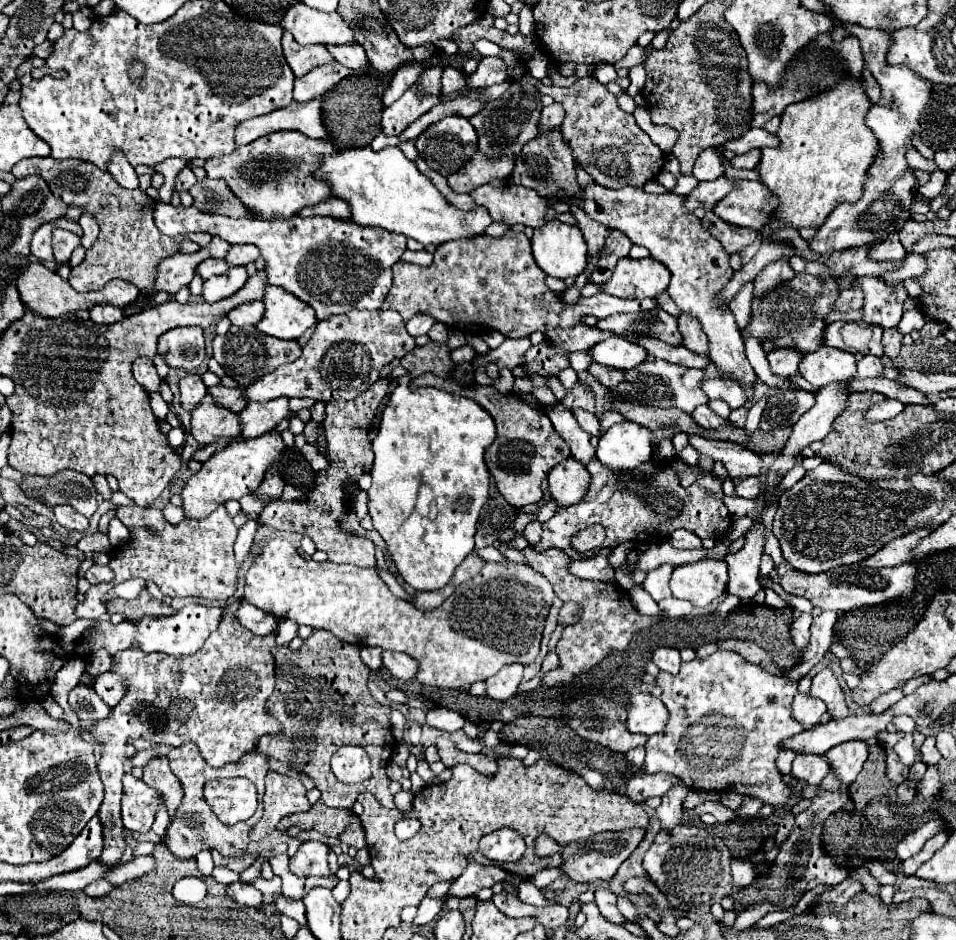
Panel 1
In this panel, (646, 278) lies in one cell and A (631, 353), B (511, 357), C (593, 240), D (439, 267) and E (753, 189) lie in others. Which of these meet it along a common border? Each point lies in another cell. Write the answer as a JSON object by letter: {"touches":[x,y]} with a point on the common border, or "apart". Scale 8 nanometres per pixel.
{"A":"apart","B":"apart","C":"apart","D":{"touches":[626,298]},"E":"apart"}

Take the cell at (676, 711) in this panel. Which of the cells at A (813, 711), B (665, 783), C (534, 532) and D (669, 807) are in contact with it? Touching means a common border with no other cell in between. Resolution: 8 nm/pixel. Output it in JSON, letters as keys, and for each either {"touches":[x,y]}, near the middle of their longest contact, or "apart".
{"A":{"touches":[793,716]},"B":{"touches":[664,772]},"C":"apart","D":{"touches":[686,784]}}

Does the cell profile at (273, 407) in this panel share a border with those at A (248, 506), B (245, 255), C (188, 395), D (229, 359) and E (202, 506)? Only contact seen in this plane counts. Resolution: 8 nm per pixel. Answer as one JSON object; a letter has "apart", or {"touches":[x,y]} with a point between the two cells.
{"A":"apart","B":"apart","C":"apart","D":"apart","E":{"touches":[259,436]}}

